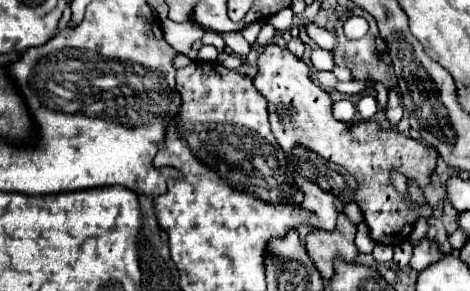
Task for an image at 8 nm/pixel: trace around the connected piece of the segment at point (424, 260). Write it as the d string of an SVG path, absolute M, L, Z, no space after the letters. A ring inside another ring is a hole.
M422 238L418 244L412 244L412 258L410 258L410 266L414 270L422 270L424 266L430 266L432 262L436 262L436 258L440 258L442 254L438 252L438 246L434 240L430 238Z

